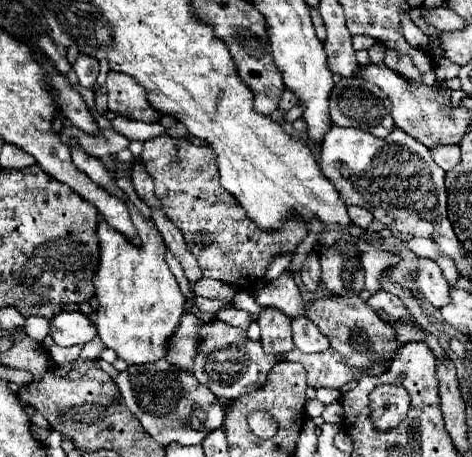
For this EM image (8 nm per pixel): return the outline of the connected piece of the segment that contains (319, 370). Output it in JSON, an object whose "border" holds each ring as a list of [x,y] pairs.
{"border":[[[293,349],[291,353],[285,355],[287,361],[297,361],[301,365],[305,365],[307,369],[307,385],[313,389],[319,387],[335,387],[339,389],[341,385],[359,379],[363,373],[367,375],[381,375],[387,365],[373,365],[369,369],[347,369],[347,365],[337,359],[337,353],[329,351],[329,353],[301,353],[299,349]]]}

